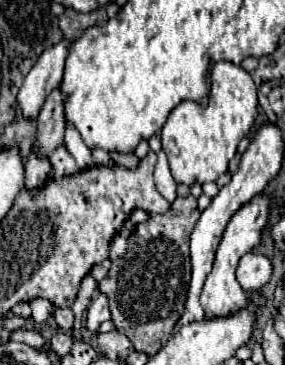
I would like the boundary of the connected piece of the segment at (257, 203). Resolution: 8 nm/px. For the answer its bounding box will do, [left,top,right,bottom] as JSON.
[200,196,268,318]

